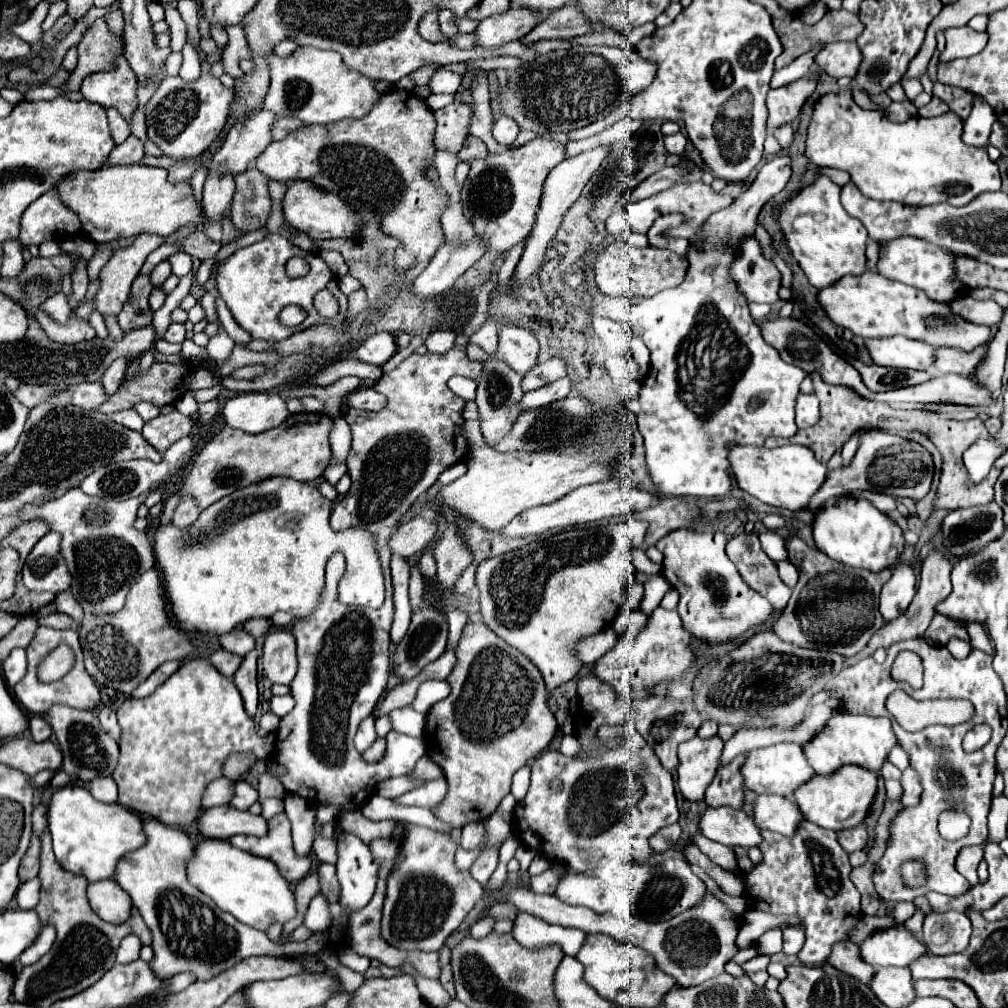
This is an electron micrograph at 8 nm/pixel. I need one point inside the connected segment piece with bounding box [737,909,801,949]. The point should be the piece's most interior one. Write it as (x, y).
(756, 922)

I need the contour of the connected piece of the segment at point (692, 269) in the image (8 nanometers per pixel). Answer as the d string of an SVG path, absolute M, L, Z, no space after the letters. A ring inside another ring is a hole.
M779 157L779 159L773 159L771 163L765 163L757 175L757 179L753 181L753 185L743 193L739 195L727 209L723 211L717 211L715 217L711 217L707 221L707 227L703 231L703 247L705 247L705 253L697 253L693 247L689 251L689 257L687 261L691 263L689 269L687 269L687 277L685 281L675 287L675 289L667 289L653 295L653 297L609 297L601 291L593 291L593 287L589 283L583 283L587 285L587 291L589 291L589 307L593 307L593 315L601 315L601 317L609 317L609 319L615 319L615 321L621 321L621 323L629 323L631 329L635 331L635 335L641 335L645 345L649 347L651 351L651 365L649 365L649 371L645 375L645 381L641 381L641 391L639 391L639 397L641 397L641 415L639 415L639 433L643 435L645 439L645 449L647 449L647 469L649 469L649 475L655 483L655 491L659 495L697 495L697 497L721 497L721 495L727 495L733 485L735 485L735 479L733 479L733 473L731 473L731 461L729 461L729 443L733 445L763 445L767 437L793 437L795 431L797 431L797 425L795 425L795 399L797 399L797 393L799 393L799 383L803 381L805 377L805 371L795 367L795 365L789 365L785 363L779 353L763 341L761 337L761 329L755 325L751 313L749 313L749 307L747 307L747 299L743 299L743 295L739 295L739 291L735 291L735 283L731 283L731 275L727 271L727 267L731 267L731 259L735 259L735 251L731 249L725 249L725 247L715 247L715 243L719 243L719 237L721 239L735 239L735 243L739 243L739 239L743 239L743 235L753 235L755 233L755 225L757 225L757 215L761 211L761 207L773 197L777 195L789 181L789 175L791 175L791 169L789 169L789 163L791 159L789 157Z

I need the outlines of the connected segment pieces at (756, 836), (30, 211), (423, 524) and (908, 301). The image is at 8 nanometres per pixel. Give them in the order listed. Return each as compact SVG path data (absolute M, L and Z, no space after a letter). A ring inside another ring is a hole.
M707 807L707 811L701 813L701 823L699 825L701 825L701 833L705 837L709 837L711 841L723 843L727 847L737 847L739 845L743 849L751 849L751 847L759 847L763 843L761 829L755 827L755 819L741 809L731 809L731 807L713 809L713 807Z
M51 189L25 209L19 239L23 245L41 245L47 239L61 239L77 235L79 231L79 215L61 201L55 189Z
M417 515L407 523L399 523L395 535L391 535L391 551L393 555L403 555L407 559L419 553L427 543L431 543L435 533L437 521Z
M867 271L859 277L845 275L835 287L819 291L819 303L837 325L865 339L903 335L907 339L929 343L937 349L959 347L963 351L973 351L975 347L989 343L993 337L989 325L971 323L953 313L947 303L929 299L925 291L911 285L903 285L899 281L885 279L875 271Z

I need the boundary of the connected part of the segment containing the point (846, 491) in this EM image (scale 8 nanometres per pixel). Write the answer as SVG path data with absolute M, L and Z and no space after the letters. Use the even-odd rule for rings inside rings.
M871 429L859 437L859 449L853 457L853 461L847 467L839 467L829 473L827 483L817 491L815 499L811 499L811 511L819 509L829 499L839 497L853 497L863 491L873 493L885 493L893 497L911 497L911 499L923 499L931 489L933 479L933 459L931 453L925 451L921 445L901 439L899 435Z

